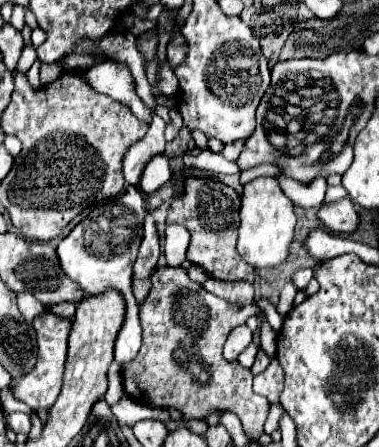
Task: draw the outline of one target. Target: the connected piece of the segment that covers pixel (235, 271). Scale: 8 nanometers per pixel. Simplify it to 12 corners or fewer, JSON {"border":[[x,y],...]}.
{"border":[[186,179],[166,223],[190,235],[186,259],[220,281],[254,283],[236,251],[238,193]]}

